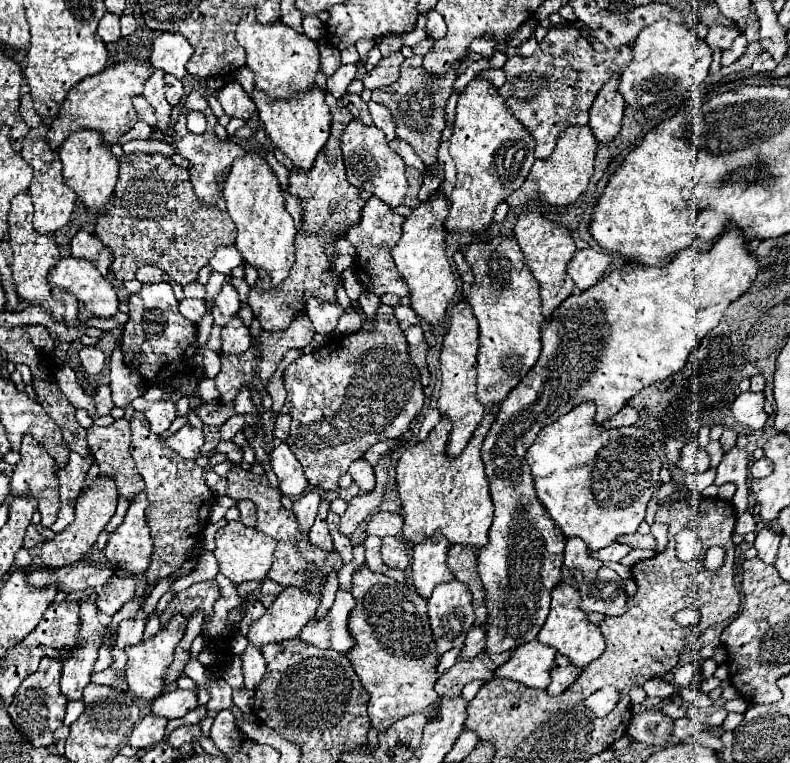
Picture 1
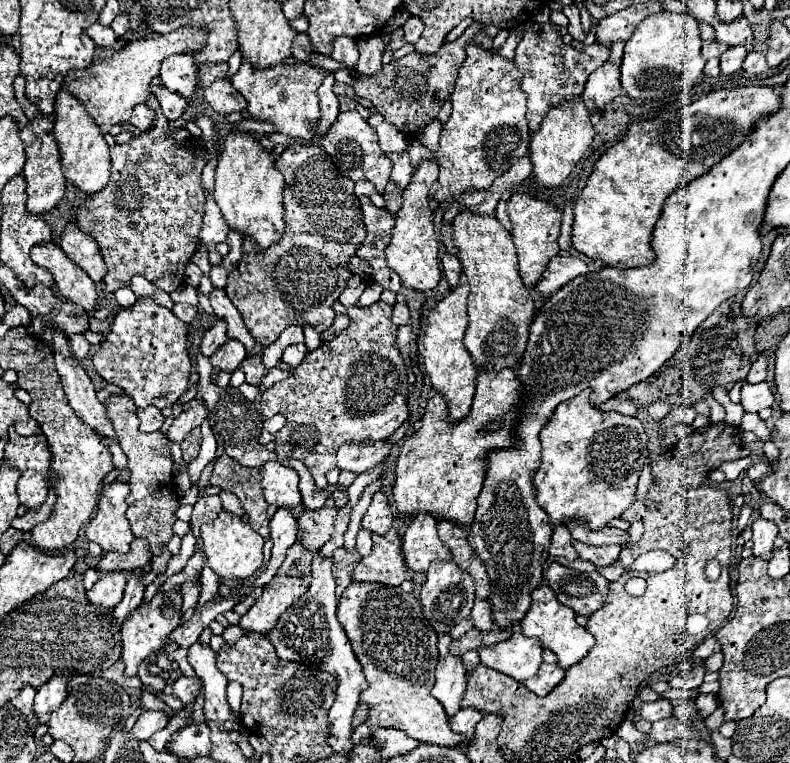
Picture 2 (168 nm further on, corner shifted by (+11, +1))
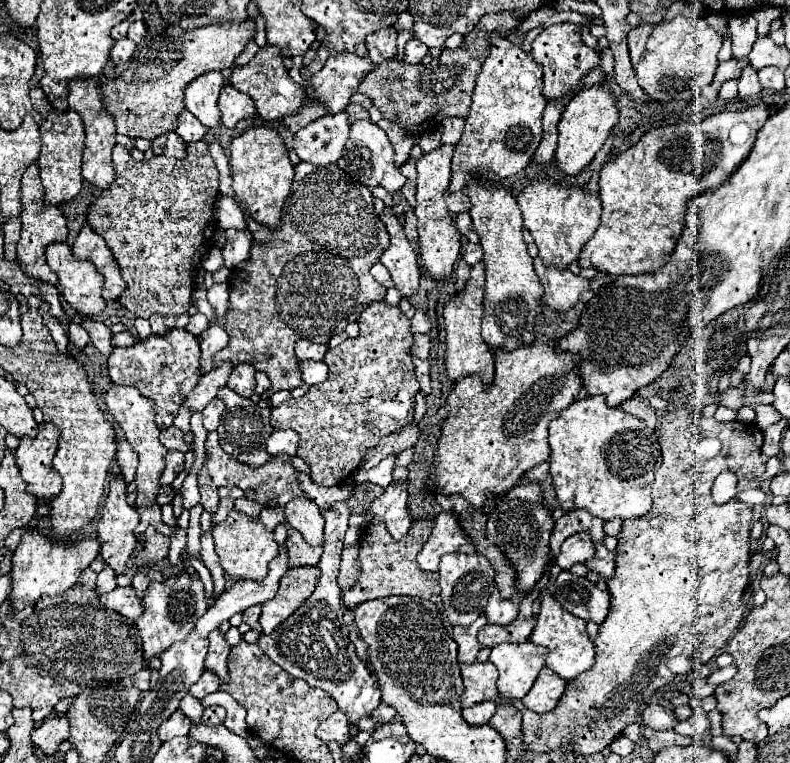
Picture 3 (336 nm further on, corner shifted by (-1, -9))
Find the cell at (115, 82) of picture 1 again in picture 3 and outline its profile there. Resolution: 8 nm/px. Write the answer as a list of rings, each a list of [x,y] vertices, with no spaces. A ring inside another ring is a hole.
[[[245,20],[245,22],[223,22],[223,24],[207,24],[199,26],[191,32],[181,30],[179,26],[167,24],[155,38],[151,38],[143,48],[137,50],[133,56],[133,62],[129,68],[115,80],[101,84],[103,96],[105,96],[105,108],[109,114],[115,118],[117,132],[131,136],[131,138],[147,138],[155,140],[157,136],[177,130],[177,116],[185,110],[185,88],[201,74],[209,70],[225,70],[231,68],[237,56],[245,50],[247,42],[255,38],[255,22]]]

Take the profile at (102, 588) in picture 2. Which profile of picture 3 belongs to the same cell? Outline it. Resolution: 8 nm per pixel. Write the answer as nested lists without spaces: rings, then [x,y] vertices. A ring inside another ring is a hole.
[[[117,586],[109,594],[99,596],[99,600],[105,608],[111,608],[111,610],[115,610],[121,616],[131,618],[131,620],[137,620],[143,614],[143,602],[137,598],[133,586],[125,586],[125,588]]]

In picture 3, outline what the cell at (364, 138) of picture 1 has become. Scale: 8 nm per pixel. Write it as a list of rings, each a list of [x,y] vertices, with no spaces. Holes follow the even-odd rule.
[[[357,120],[351,126],[351,138],[345,144],[343,156],[339,158],[337,166],[367,188],[383,186],[387,192],[395,194],[405,184],[405,176],[395,166],[395,152],[393,152],[391,142],[387,140],[387,134],[371,120]]]

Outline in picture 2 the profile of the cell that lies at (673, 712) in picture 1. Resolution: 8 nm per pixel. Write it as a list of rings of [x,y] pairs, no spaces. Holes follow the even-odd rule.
[[[657,700],[657,702],[645,702],[639,712],[641,712],[641,718],[645,718],[649,722],[657,722],[657,720],[673,716],[673,710],[675,708],[669,700]]]

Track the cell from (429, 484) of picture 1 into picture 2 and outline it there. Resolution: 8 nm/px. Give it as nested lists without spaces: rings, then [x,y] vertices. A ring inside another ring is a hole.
[[[515,368],[505,372],[479,372],[473,406],[463,422],[451,424],[447,420],[447,402],[441,394],[433,396],[421,418],[421,428],[405,440],[397,456],[393,486],[397,510],[409,516],[425,512],[437,520],[471,526],[485,478],[485,454],[493,448],[513,446],[511,432],[517,422],[519,404],[521,382]]]

